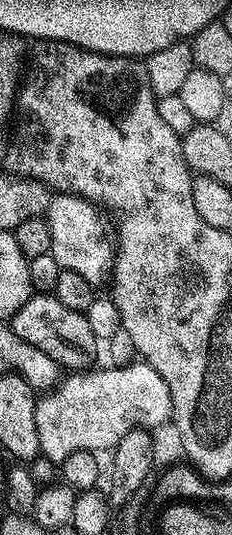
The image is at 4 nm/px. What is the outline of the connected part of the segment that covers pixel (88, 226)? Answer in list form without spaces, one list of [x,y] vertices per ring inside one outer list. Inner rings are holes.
[[[54,193],[49,199],[49,207],[45,209],[43,215],[45,223],[49,226],[51,234],[51,248],[49,253],[55,256],[55,260],[63,270],[71,272],[79,272],[79,276],[83,276],[83,280],[100,284],[101,281],[106,281],[107,275],[110,273],[113,264],[114,247],[105,239],[105,228],[101,224],[98,209],[92,203],[83,198],[78,198],[73,194]]]

